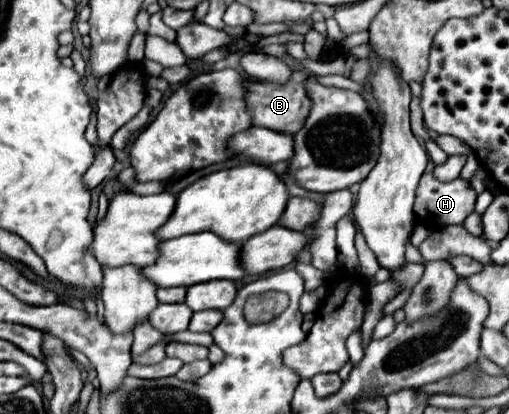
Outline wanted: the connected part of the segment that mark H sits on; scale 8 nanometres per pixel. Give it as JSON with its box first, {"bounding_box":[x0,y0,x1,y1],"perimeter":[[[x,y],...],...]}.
{"bounding_box":[414,173,476,227],"perimeter":[[[424,173],[416,189],[414,213],[420,223],[428,227],[462,225],[464,219],[474,211],[476,193],[464,179],[442,183],[432,173]]]}

